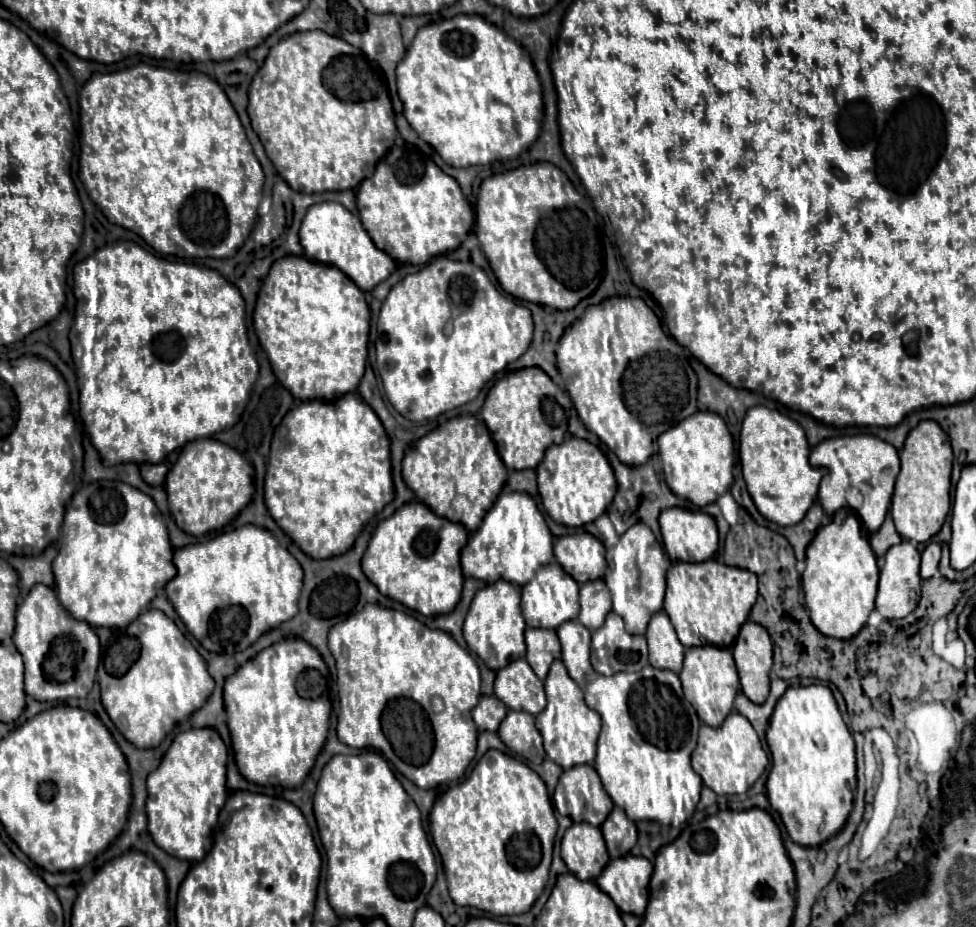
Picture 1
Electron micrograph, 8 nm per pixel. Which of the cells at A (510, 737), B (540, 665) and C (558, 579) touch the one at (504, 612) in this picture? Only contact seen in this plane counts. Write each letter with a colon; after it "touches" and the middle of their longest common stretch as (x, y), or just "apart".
A: apart
B: touches (524, 641)
C: touches (521, 608)

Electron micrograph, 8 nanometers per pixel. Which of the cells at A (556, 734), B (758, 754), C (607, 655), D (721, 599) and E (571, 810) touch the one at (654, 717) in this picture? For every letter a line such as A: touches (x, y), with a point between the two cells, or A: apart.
A: touches (600, 724)
B: touches (691, 754)
C: touches (635, 670)
D: apart
E: touches (603, 785)

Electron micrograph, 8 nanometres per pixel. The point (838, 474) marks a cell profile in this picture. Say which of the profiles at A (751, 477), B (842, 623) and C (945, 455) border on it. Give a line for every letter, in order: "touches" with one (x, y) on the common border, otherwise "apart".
A: touches (818, 468)
B: touches (862, 522)
C: touches (893, 490)

